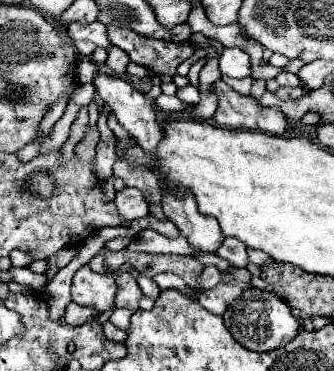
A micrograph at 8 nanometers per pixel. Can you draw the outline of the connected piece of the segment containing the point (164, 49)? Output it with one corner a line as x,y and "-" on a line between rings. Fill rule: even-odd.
114,24
108,26
108,40
110,44
122,48
132,62
154,68
154,72
158,74
170,74
170,76
176,74
178,64
182,64
186,58
194,54
192,44
176,44
176,42
146,38
130,28

